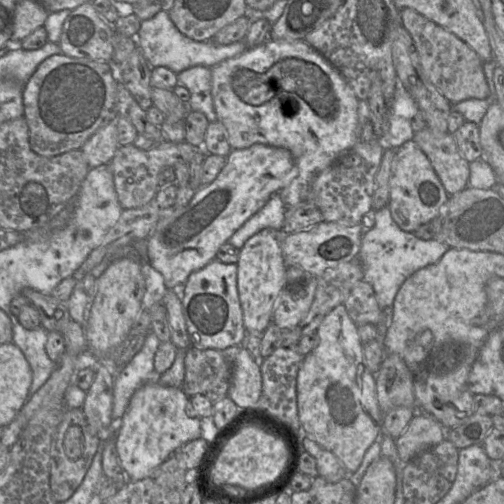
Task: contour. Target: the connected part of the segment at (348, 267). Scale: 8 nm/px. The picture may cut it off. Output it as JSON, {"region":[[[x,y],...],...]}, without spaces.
{"region":[[[353,259],[325,270],[317,281],[314,300],[305,318],[293,328],[282,329],[282,345],[297,344],[303,336],[316,332],[324,317],[343,304],[353,287],[363,281],[363,270],[360,262]]]}

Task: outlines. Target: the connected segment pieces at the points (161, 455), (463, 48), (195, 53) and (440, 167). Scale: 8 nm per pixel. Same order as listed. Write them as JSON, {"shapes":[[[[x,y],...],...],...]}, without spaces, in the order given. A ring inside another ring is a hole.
{"shapes":[[[[149,382],[131,397],[116,434],[116,449],[123,469],[132,481],[150,476],[184,444],[201,437],[201,419],[187,413],[189,396],[182,387]]],[[[411,8],[400,10],[401,24],[411,35],[426,78],[451,103],[470,99],[484,99],[489,95],[483,61],[478,54],[455,34]]],[[[164,10],[159,11],[150,19],[141,21],[135,39],[150,67],[167,67],[176,74],[194,66],[212,68],[224,60],[239,56],[247,49],[244,41],[220,45],[213,40],[200,42],[192,40],[177,29],[168,12]]],[[[428,126],[423,130],[415,132],[412,141],[424,152],[430,161],[432,168],[442,183],[448,196],[456,194],[468,187],[469,162],[458,150],[453,134],[434,133]]]]}

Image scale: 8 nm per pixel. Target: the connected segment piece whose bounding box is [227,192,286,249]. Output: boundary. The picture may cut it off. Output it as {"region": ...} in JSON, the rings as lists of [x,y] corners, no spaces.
{"region":[[[281,193],[274,194],[266,205],[252,215],[227,241],[241,249],[245,242],[265,228],[282,230],[284,224],[285,204]]]}

